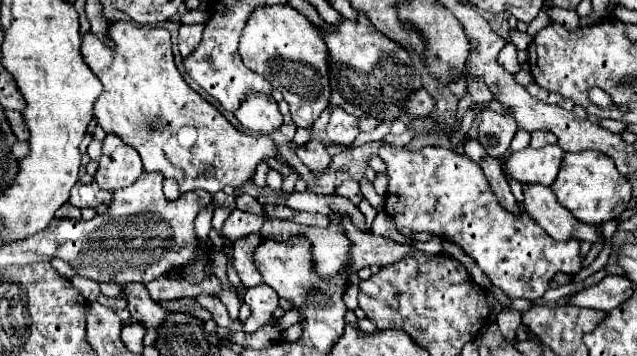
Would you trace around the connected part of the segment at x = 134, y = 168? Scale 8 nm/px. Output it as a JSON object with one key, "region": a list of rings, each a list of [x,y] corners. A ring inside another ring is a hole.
{"region":[[[107,135],[103,141],[103,155],[95,173],[95,181],[101,189],[117,191],[139,179],[143,173],[139,153],[125,145],[119,137]]]}

